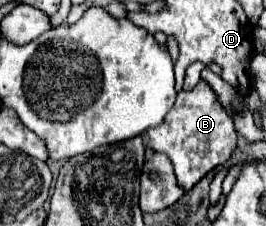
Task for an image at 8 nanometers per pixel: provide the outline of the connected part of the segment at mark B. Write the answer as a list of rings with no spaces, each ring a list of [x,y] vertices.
[[[200,80],[190,92],[182,90],[162,126],[148,130],[148,146],[156,152],[164,152],[170,158],[178,184],[184,192],[190,192],[194,184],[204,178],[204,174],[224,164],[236,150],[236,144],[238,132],[234,128],[234,120],[222,108],[216,92],[206,80]]]

